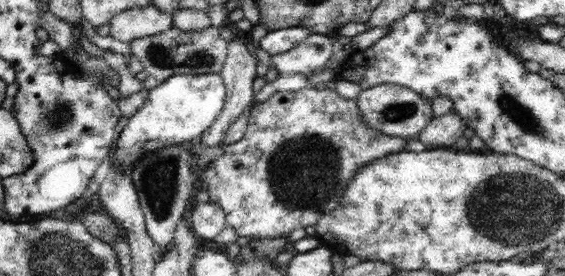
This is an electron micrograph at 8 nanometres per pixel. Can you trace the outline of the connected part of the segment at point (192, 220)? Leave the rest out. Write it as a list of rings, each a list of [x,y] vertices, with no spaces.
[[[211,201],[195,203],[189,211],[188,221],[195,236],[206,243],[213,241],[227,226],[224,211]]]

